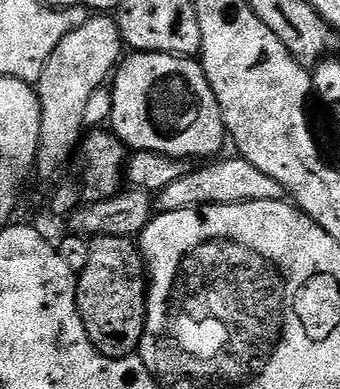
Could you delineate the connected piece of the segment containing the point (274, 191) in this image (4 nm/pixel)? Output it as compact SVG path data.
M240 158L233 160L214 159L205 162L202 168L194 167L177 182L156 193L155 204L161 212L174 212L180 208L199 208L207 204L242 204L248 200L280 200L286 195L285 187L275 178L251 166Z

